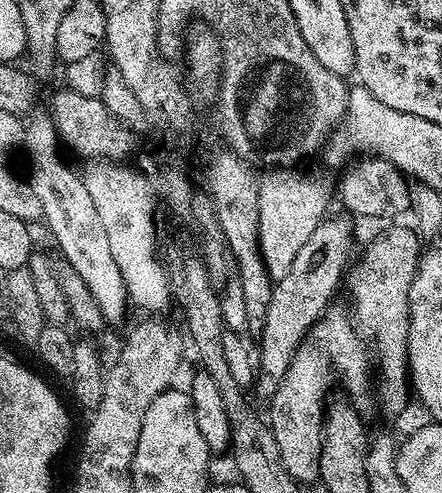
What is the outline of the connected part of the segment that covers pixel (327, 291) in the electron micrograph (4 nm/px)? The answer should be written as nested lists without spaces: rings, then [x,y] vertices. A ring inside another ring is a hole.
[[[330,217],[321,220],[314,235],[310,235],[310,239],[306,239],[306,244],[298,250],[298,256],[290,266],[290,271],[286,271],[286,275],[282,275],[282,279],[272,286],[270,307],[264,316],[264,328],[258,334],[259,376],[255,378],[254,390],[256,389],[261,399],[274,395],[298,347],[308,336],[309,329],[333,304],[332,296],[335,295],[336,287],[339,281],[341,284],[342,276],[345,274],[344,260],[348,257],[348,247],[352,241],[352,225],[344,217]]]

